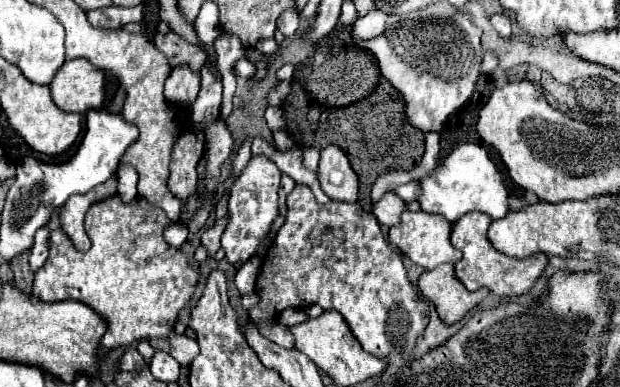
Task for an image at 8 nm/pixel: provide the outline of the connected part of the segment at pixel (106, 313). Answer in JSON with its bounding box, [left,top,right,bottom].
[32,195,200,365]

